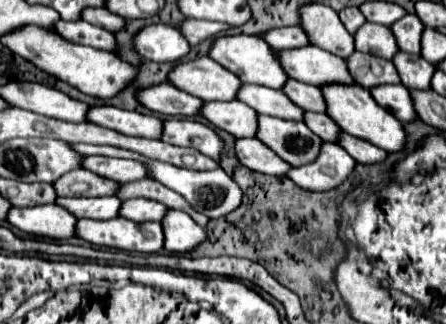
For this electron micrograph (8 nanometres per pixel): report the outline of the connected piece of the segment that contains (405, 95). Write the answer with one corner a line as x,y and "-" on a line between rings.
403,84
375,86
371,88
371,94
377,100
377,104
381,104
383,108
389,108
389,112
393,112
393,116
397,116
401,122
407,124
417,120
417,110
415,110
411,92

